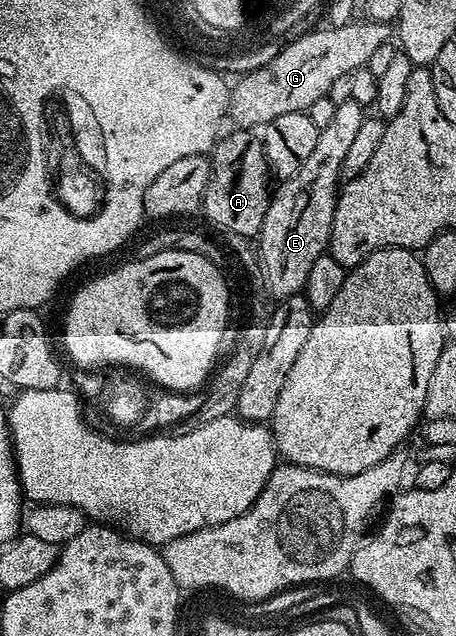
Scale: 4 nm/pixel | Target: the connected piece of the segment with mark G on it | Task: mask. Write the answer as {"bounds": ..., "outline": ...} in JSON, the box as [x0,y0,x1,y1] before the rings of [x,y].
{"bounds":[228,22,390,130],"outline":[[[350,22],[334,28],[324,26],[318,32],[290,39],[280,49],[277,57],[271,58],[268,67],[244,73],[229,94],[228,119],[245,130],[257,130],[283,114],[308,112],[311,102],[329,95],[331,86],[340,76],[352,76],[357,68],[369,63],[371,54],[390,39],[388,24]]]}

